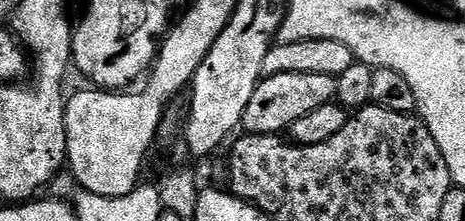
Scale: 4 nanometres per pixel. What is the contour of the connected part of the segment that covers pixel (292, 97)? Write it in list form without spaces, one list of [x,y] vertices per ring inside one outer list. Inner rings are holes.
[[[277,74],[271,78],[263,77],[258,83],[252,100],[242,117],[241,129],[248,134],[282,134],[289,131],[300,116],[308,116],[320,104],[328,104],[338,97],[338,80],[332,76],[319,74]]]

